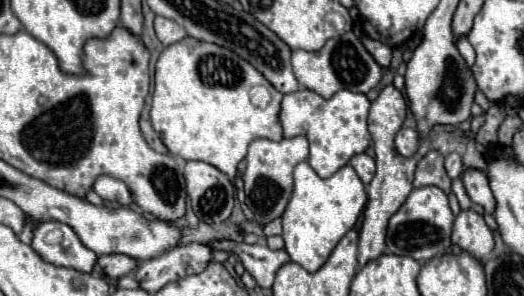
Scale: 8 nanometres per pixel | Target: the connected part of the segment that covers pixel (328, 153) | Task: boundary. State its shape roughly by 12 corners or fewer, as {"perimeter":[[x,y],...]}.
{"perimeter":[[362,93],[284,95],[284,137],[304,135],[308,163],[334,175],[370,145]]}

